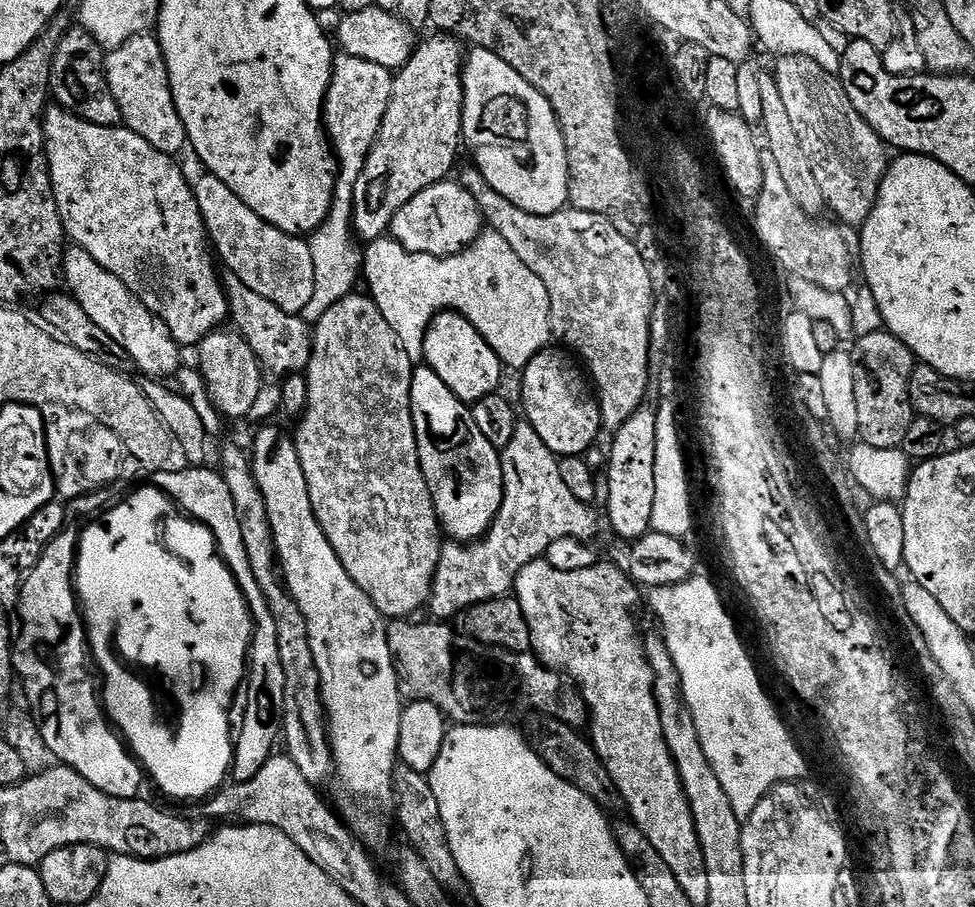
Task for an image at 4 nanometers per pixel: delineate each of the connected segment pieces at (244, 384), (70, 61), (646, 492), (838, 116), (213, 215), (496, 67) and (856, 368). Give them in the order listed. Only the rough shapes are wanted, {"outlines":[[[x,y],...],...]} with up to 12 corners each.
{"outlines":[[[235,331],[200,341],[213,406],[236,420],[259,402],[262,369]],[[79,26],[58,42],[50,96],[94,126],[121,123],[105,51]],[[656,410],[613,433],[606,512],[634,542],[651,529]],[[781,56],[778,94],[827,211],[863,226],[889,145],[837,73]],[[195,181],[223,267],[300,314],[314,293],[307,239],[258,218],[226,182]],[[498,54],[462,64],[463,143],[502,198],[563,212],[550,102]],[[887,330],[850,351],[859,441],[899,448],[915,356]]]}

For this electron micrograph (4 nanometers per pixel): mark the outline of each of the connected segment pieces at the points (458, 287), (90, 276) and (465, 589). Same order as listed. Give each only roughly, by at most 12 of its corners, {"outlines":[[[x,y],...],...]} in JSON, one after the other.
{"outlines":[[[502,234],[433,259],[397,240],[362,280],[412,365],[436,313],[465,316],[522,370],[553,339],[550,298]],[[86,250],[65,251],[72,299],[145,377],[168,378],[181,345]],[[527,422],[500,452],[502,506],[475,542],[440,549],[427,607],[494,600],[596,516]]]}

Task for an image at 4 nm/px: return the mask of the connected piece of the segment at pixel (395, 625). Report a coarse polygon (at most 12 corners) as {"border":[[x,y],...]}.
{"border":[[444,622],[388,624],[401,697],[453,725],[515,708],[587,725],[583,696],[531,651]]}

